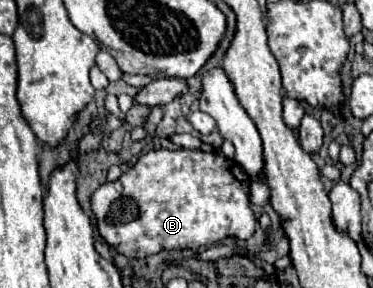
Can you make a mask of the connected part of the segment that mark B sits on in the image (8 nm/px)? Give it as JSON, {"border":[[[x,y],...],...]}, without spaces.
{"border":[[[151,150],[125,172],[117,182],[99,186],[91,196],[91,210],[97,220],[101,238],[125,258],[145,258],[161,250],[187,250],[211,246],[227,236],[247,240],[255,232],[255,216],[249,204],[249,176],[225,156],[201,150]]]}

